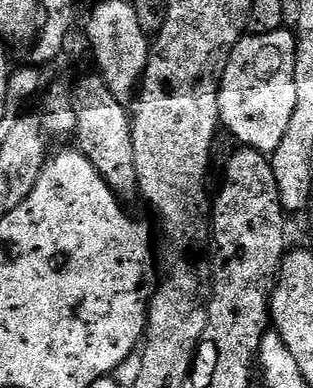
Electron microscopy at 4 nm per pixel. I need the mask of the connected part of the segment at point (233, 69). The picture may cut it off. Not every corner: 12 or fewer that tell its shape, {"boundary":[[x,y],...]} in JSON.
{"boundary":[[242,36],[219,90],[238,145],[272,154],[295,114],[297,38]]}

